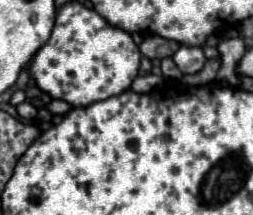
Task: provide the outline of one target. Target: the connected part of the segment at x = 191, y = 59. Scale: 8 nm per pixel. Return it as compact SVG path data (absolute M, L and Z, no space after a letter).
M181 46L181 48L173 54L173 60L175 60L177 68L179 68L183 74L195 74L195 72L203 70L205 54L203 54L203 50L197 48L197 46Z

